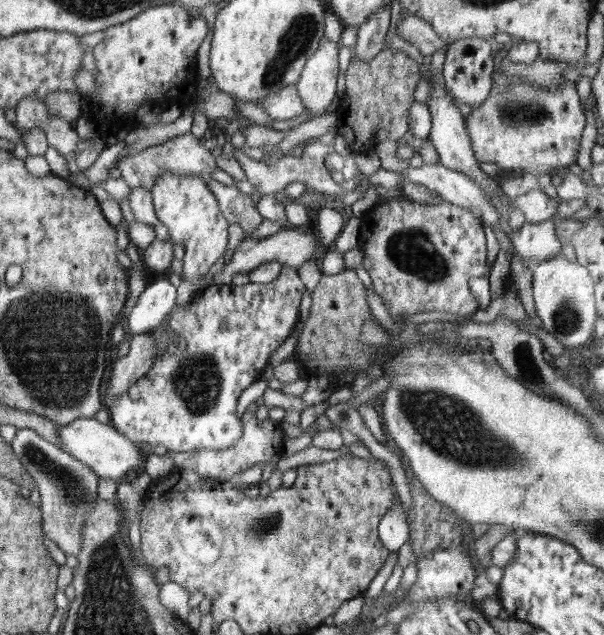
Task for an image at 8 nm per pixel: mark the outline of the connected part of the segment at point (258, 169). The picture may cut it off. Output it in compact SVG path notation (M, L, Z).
M309 141L305 143L297 153L287 153L285 157L281 157L279 161L275 161L273 165L269 165L267 161L251 161L245 153L241 153L241 149L237 149L237 157L235 161L241 165L241 169L245 171L245 177L249 183L255 185L255 189L261 193L259 197L265 197L265 195L273 195L277 193L279 189L285 189L289 183L293 181L299 181L299 183L305 183L307 189L315 191L315 193L323 193L323 195L331 195L337 193L341 187L329 177L329 173L325 171L325 165L323 165L323 159L327 157L329 149L327 145L323 143L315 143L315 141Z

